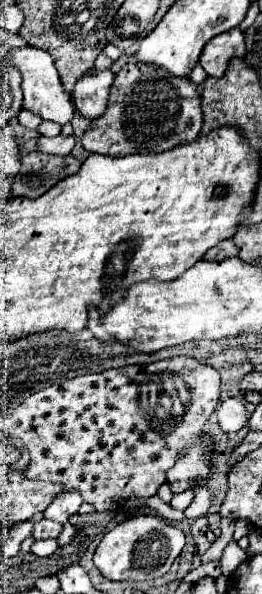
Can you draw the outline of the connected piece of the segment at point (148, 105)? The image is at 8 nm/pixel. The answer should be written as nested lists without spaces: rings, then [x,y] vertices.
[[[126,63],[112,83],[108,109],[82,137],[82,145],[90,153],[102,153],[112,157],[124,155],[158,155],[170,151],[182,143],[194,141],[200,135],[202,111],[198,87],[180,77],[164,73],[154,65]]]

